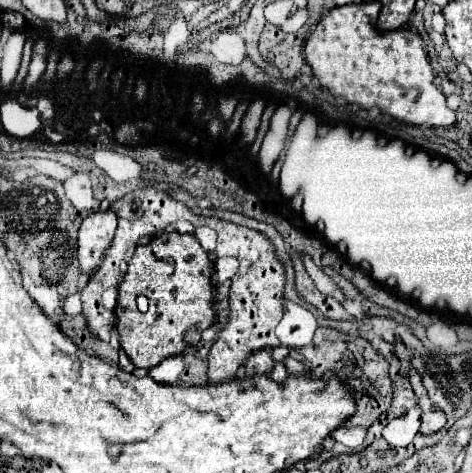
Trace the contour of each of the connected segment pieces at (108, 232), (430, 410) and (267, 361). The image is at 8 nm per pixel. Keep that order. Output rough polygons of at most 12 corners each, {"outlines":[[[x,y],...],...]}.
{"outlines":[[[93,212],[77,240],[81,274],[93,276],[113,242],[117,216]],[[411,370],[421,416],[421,434],[433,434],[447,422],[445,412],[431,404],[417,370]],[[264,349],[245,362],[255,374],[270,375],[274,360]]]}

